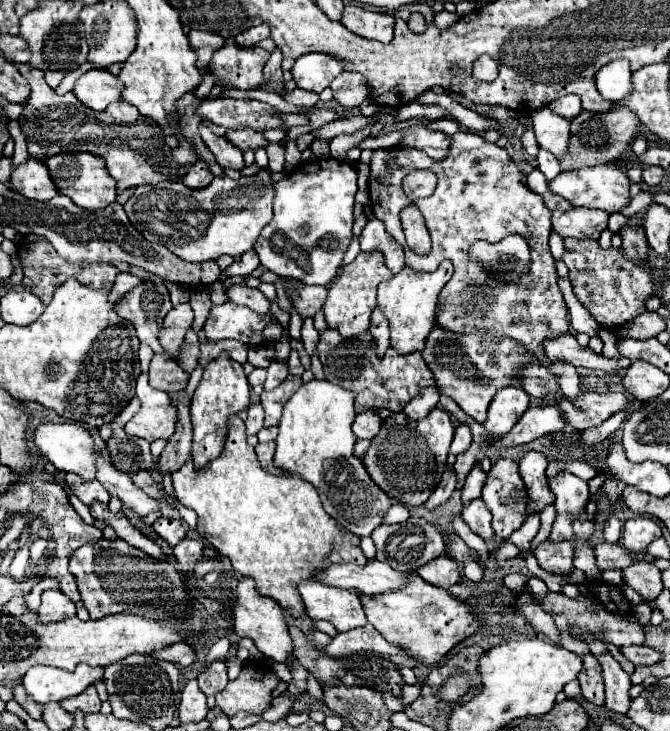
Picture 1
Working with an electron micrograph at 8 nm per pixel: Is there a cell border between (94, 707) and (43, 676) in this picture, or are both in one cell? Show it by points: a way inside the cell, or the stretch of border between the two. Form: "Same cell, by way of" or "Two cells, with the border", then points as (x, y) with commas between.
Two cells, with the border (60, 702), (67, 698), (73, 698), (74, 695), (82, 694), (82, 691), (85, 691), (89, 686), (94, 685)

